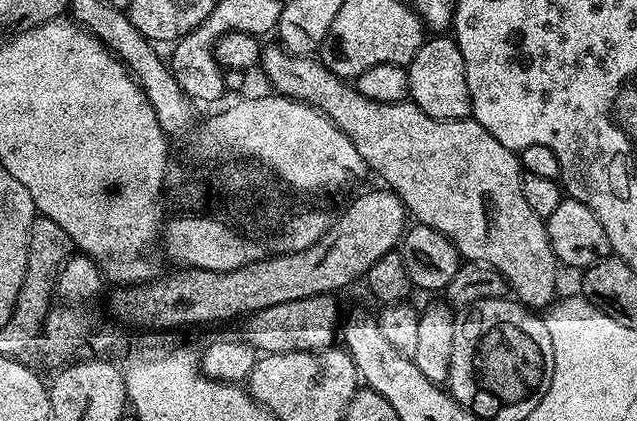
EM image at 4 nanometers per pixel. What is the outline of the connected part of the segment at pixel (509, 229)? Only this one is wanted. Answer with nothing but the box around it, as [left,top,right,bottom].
[260,45,560,309]

